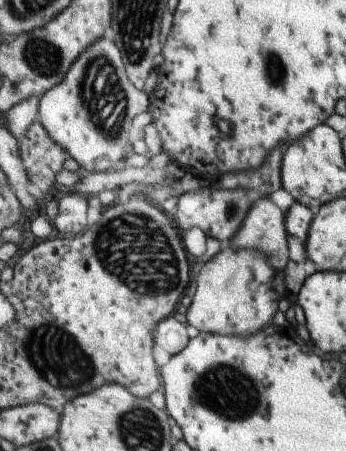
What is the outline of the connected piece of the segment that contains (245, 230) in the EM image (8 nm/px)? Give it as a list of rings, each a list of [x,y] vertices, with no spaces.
[[[262,198],[252,205],[236,235],[226,245],[255,249],[264,252],[275,270],[288,267],[291,258],[289,235],[285,228],[287,209],[282,211],[269,198]]]

